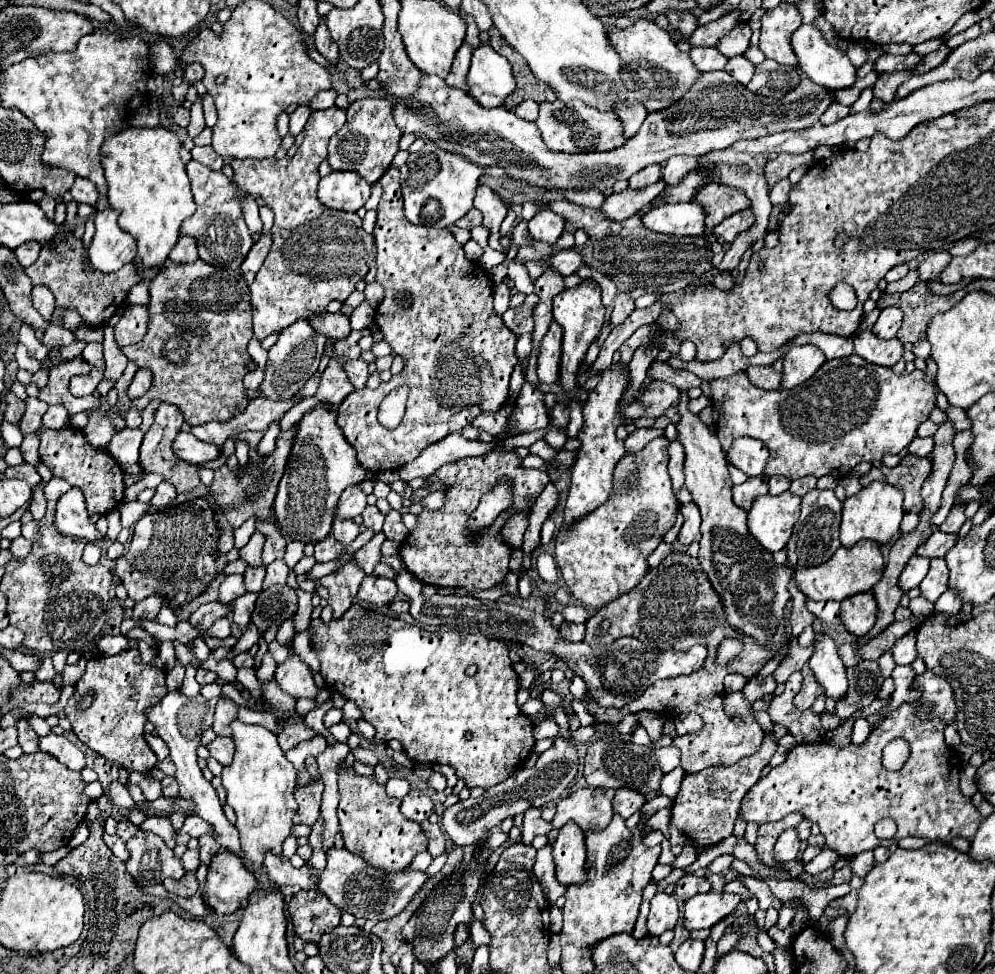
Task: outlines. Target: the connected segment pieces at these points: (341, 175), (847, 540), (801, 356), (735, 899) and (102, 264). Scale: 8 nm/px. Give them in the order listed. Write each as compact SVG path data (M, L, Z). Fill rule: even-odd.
M333 172L319 182L319 200L333 210L357 212L369 194L371 186L355 172Z
M873 482L855 496L843 502L843 520L841 520L841 544L845 548L853 548L861 538L875 540L877 544L887 544L891 538L899 534L899 524L903 518L903 492L885 482Z
M813 344L791 348L783 358L781 388L791 390L791 388L803 384L821 368L823 362L825 362L823 352Z
M707 892L689 898L683 906L683 924L687 930L711 928L725 916L729 916L743 898L737 894Z
M107 208L95 216L95 236L89 246L93 268L111 274L135 260L135 238L117 226L117 212Z

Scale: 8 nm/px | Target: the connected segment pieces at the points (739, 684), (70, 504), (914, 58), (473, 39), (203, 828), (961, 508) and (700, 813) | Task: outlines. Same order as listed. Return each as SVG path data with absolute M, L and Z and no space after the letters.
M729 674L725 676L725 692L739 692L743 690L743 686L747 684L747 678L741 676L741 674Z
M75 486L57 500L53 526L61 534L73 536L73 538L79 538L79 540L93 542L93 540L101 538L99 532L95 530L95 524L89 522L89 514L87 514L87 508L85 508L85 496Z
M881 54L875 64L873 70L875 72L887 72L887 70L905 70L905 68L913 68L917 62L921 60L921 56L917 54L907 54L907 56L893 56L893 54Z
M467 15L465 18L466 24L467 24L467 30L466 30L466 37L465 42L469 44L469 46L479 46L481 42L479 42L479 28L475 26L474 18L470 15Z
M193 814L193 816L187 816L181 830L175 832L175 836L179 836L179 834L189 834L191 838L199 838L203 834L211 834L211 828L209 828L209 824L205 824L205 820L201 820L199 816Z
M955 498L955 504L951 506L949 516L939 526L939 530L943 530L943 532L959 532L959 528L963 526L965 520L967 520L967 516L965 516L965 504L961 502L961 498Z
M767 732L759 752L755 752L753 756L743 758L731 766L711 766L701 772L685 774L681 790L671 810L671 822L699 846L713 846L729 838L733 834L733 826L739 816L739 802L743 800L747 790L759 780L761 770L769 764L775 750L777 750L775 734Z

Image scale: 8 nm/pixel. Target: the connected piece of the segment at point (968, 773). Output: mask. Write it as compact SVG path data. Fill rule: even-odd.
M967 764L963 770L961 770L961 792L965 796L973 796L977 792L977 784L975 784L975 772L977 768Z

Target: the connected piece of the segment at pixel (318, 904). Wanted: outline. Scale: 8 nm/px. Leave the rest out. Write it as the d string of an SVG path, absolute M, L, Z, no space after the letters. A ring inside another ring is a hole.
M319 890L297 892L287 910L297 936L305 942L317 942L323 932L329 932L329 928L335 928L341 920L341 910Z

